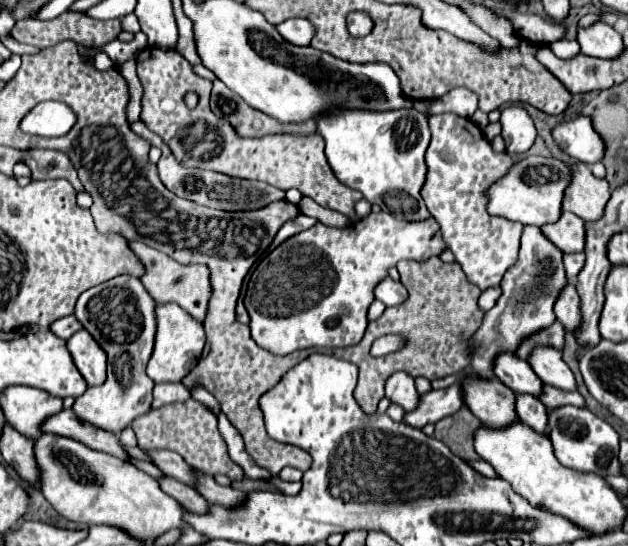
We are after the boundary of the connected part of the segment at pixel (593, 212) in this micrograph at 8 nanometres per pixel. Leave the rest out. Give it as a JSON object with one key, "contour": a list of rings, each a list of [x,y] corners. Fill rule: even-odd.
{"contour":[[[584,163],[570,165],[570,169],[572,169],[572,179],[564,191],[562,209],[578,215],[584,221],[600,219],[610,199],[608,181],[594,177],[590,167]]]}

